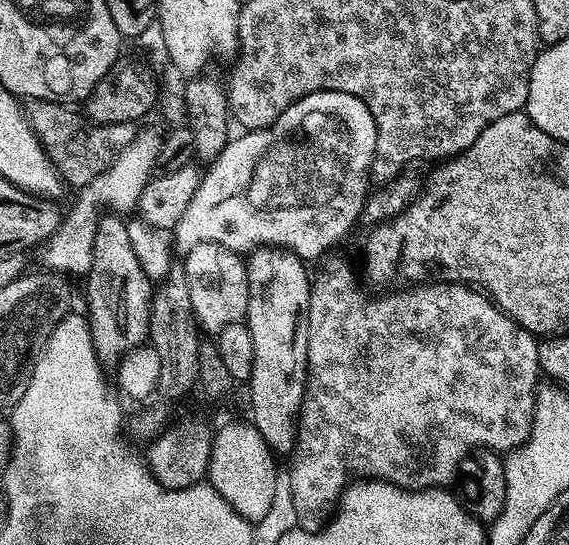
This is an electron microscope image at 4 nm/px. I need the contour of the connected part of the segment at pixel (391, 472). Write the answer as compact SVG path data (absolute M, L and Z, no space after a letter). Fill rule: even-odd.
M332 256L320 265L321 273L318 276L316 273L312 277L309 286L309 378L305 385L305 400L295 421L296 439L287 463L295 510L302 521L313 520L320 512L327 511L329 507L332 509L351 478L388 480L389 483L398 484L401 488L414 490L445 486L456 474L461 459L472 448L494 448L497 451L494 453L505 454L524 442L533 424L535 393L539 387L537 376L539 377L541 372L541 364L537 360L538 341L532 332L516 324L484 291L465 282L417 284L414 288L405 288L402 292L389 292L386 296L368 296L357 285L357 276L353 273L352 266L347 261Z

